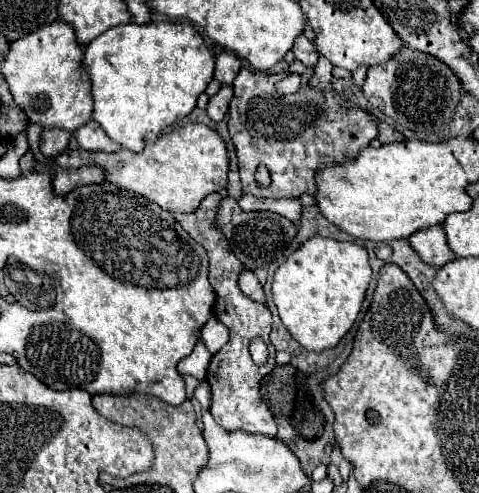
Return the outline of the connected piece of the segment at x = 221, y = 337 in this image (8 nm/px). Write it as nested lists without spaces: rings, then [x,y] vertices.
[[[211,316],[207,324],[201,328],[201,340],[211,354],[217,354],[217,350],[229,342],[229,334],[227,328],[215,316]]]

